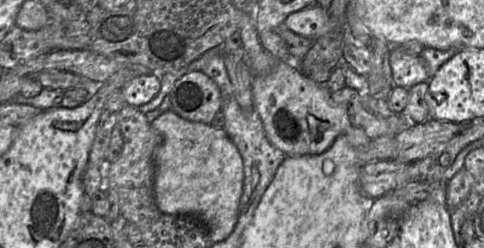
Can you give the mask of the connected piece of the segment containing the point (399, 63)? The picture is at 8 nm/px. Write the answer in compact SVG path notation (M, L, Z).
M401 46L391 47L390 66L393 83L397 87L411 88L430 79L422 59L406 53Z

